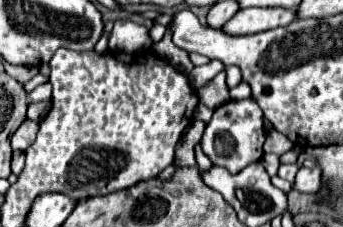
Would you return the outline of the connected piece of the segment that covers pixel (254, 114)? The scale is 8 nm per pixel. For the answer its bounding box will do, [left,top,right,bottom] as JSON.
[201,97,265,173]

